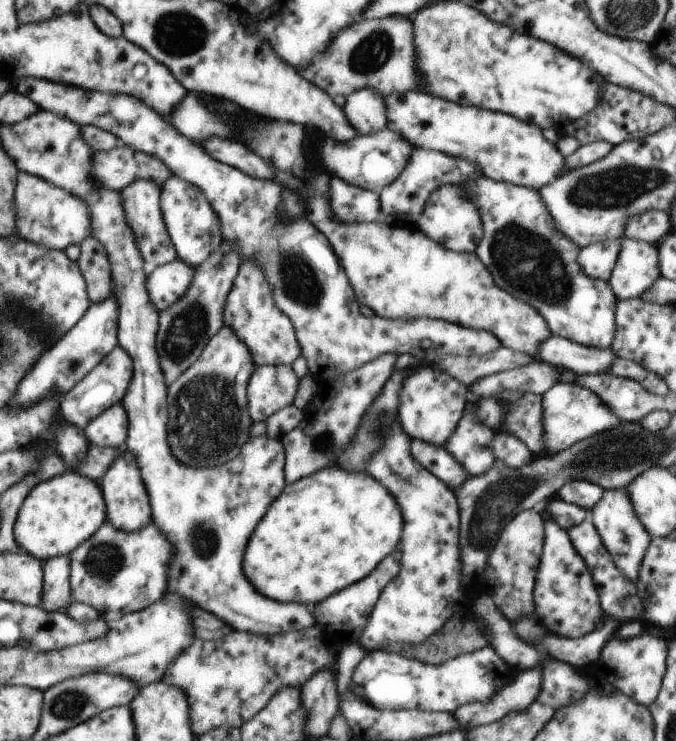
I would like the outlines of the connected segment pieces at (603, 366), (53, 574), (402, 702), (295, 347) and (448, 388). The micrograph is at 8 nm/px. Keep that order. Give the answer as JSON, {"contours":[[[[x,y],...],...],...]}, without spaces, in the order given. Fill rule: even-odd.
{"contours":[[[[556,335],[550,336],[538,348],[538,359],[552,366],[570,369],[577,375],[610,373],[617,355],[612,348],[590,348]]],[[[59,556],[43,564],[44,587],[42,610],[64,612],[71,603],[70,557]]],[[[492,645],[448,660],[440,666],[422,664],[398,653],[372,651],[360,660],[349,689],[378,710],[423,709],[454,714],[457,708],[472,702],[488,702],[494,692],[512,684],[520,668],[506,664]]],[[[246,260],[240,265],[232,290],[226,299],[224,326],[232,328],[234,334],[246,344],[256,367],[270,364],[292,365],[292,362],[302,354],[290,318],[278,310],[272,298],[272,286],[266,280],[266,274],[256,260]]],[[[432,366],[408,370],[406,378],[402,380],[397,419],[404,432],[412,436],[411,439],[420,438],[426,444],[438,444],[442,448],[442,444],[446,444],[446,438],[456,430],[462,418],[469,393],[469,387]]]]}

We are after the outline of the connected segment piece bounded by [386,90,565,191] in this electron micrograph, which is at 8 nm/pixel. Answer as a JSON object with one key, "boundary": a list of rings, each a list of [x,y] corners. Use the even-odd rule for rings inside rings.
{"boundary":[[[418,90],[388,94],[386,106],[388,106],[388,130],[400,134],[402,138],[407,138],[413,147],[438,150],[454,158],[464,158],[468,162],[474,162],[476,166],[480,166],[484,175],[491,179],[500,180],[500,182],[504,180],[504,182],[520,184],[520,186],[539,191],[544,184],[550,184],[563,173],[565,157],[558,151],[557,145],[548,142],[542,136],[540,128],[524,124],[512,116],[490,112],[490,110],[480,110],[474,106],[460,106]]]}

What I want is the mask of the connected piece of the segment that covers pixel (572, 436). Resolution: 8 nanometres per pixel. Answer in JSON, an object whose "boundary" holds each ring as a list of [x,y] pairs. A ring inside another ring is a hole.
{"boundary":[[[558,383],[549,388],[542,397],[542,426],[544,426],[544,448],[546,453],[556,453],[570,448],[577,441],[590,438],[606,430],[612,430],[620,424],[618,416],[588,388],[582,388],[576,383]]]}

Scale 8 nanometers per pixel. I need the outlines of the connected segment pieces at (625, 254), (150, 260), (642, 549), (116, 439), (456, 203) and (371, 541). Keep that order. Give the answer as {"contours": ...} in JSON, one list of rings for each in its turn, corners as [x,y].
{"contours":[[[[621,238],[622,248],[609,278],[618,301],[638,298],[660,278],[657,245]]],[[[136,180],[130,186],[120,190],[124,212],[126,212],[128,226],[132,228],[136,237],[136,246],[141,249],[146,267],[144,272],[149,275],[155,268],[174,262],[179,258],[175,245],[172,244],[167,223],[163,219],[162,189],[152,180]]],[[[626,489],[605,490],[598,504],[592,508],[589,518],[596,527],[602,544],[612,556],[612,562],[616,564],[616,568],[622,572],[622,576],[626,580],[630,580],[634,584],[634,588],[637,588],[640,581],[642,561],[648,552],[652,536],[636,516]]],[[[118,403],[107,408],[96,420],[92,420],[92,424],[88,423],[83,431],[90,446],[124,448],[129,427],[130,417],[127,409],[124,408],[123,403]]],[[[444,184],[428,196],[424,210],[418,219],[418,230],[448,250],[470,252],[470,254],[474,253],[484,236],[480,212],[476,204],[468,198],[468,194],[462,190],[461,184]]],[[[328,466],[308,478],[286,486],[272,502],[270,516],[258,524],[254,538],[248,542],[244,554],[244,574],[264,596],[280,602],[318,604],[332,592],[338,592],[372,574],[382,558],[399,548],[404,530],[404,518],[394,496],[386,492],[372,476],[362,472],[346,472]]]]}

